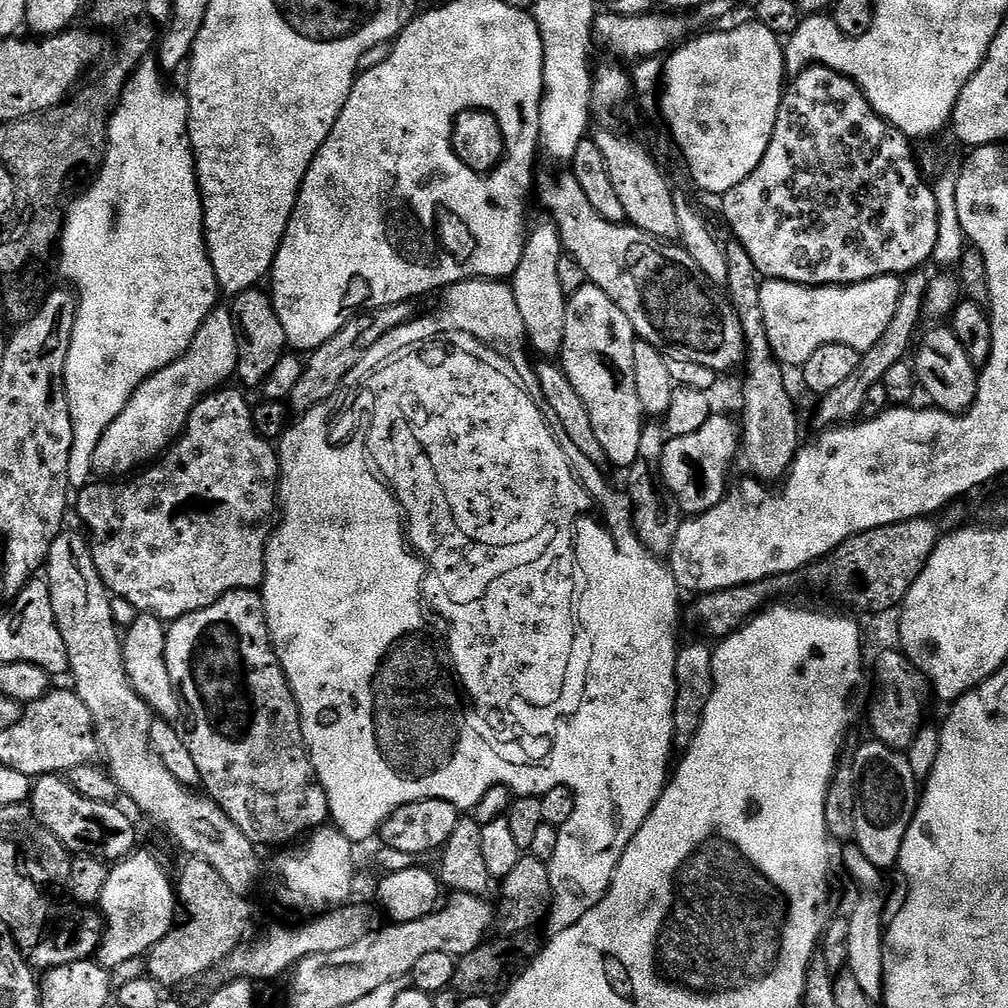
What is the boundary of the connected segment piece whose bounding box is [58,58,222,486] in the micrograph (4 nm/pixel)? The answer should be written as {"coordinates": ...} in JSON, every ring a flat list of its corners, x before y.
{"coordinates":[[145,58,140,61,124,87,120,96,120,103,112,111,112,120,108,124,108,149,104,155,104,164,95,173,92,185,76,200,76,205,69,207,64,222,64,234,58,245,58,272,65,276,74,289,78,303,76,306,76,321,74,334,70,342,70,354,66,358,66,390,68,391,68,405,70,418,74,426,74,446,70,450,70,478,69,485,83,486,93,479,92,463,94,450,98,450,98,438,122,414,122,410,130,402,134,390,146,378,150,378,166,365,173,364,184,351,192,345,192,340,198,334,204,319,217,307,221,299,220,283,216,281,214,266,208,257,208,243,204,240,204,205,200,203,200,183,196,177,196,156,192,152,192,143,188,137,188,98,183,91,175,92,168,88,165,73,155,59]]}

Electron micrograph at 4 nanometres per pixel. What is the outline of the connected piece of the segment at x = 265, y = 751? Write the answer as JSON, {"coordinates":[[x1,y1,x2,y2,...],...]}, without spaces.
{"coordinates":[[251,588,228,592,222,598,218,598,218,602,214,602,194,614,186,614,182,618,171,621,167,625,167,629,166,662,170,670,170,678,176,684,183,711,186,713,182,720,182,725,184,724,182,735,186,742,186,750,190,750,190,754,198,766,203,791,228,815,230,822,234,822,234,826,238,826,238,830,242,830,242,834,246,834,246,838,257,846,263,846,263,844,288,846,325,827,330,820,326,790,314,774,312,757,308,755,308,746,304,742,300,707,296,696,292,693,292,686,284,673,284,668,280,665,280,659,276,657,276,649,272,646,272,635,268,629,268,615,264,609,263,595]]}

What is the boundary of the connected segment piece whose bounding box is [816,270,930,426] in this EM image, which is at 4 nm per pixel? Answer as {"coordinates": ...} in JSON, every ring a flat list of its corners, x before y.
{"coordinates":[[917,270,907,273,903,277,904,292,900,296,898,310,894,312,894,318,890,320,890,326,886,326,882,338,878,338,878,342,874,342,874,346,870,346,870,350,862,353,858,367,854,370,854,374,850,374,850,378,846,378,846,382,842,382,837,388,830,390,830,394,819,397,820,409,816,412,816,420,820,424,824,424,820,426,847,426,853,423,864,411,868,391,872,387,882,384,886,373,898,362,909,359,914,348,914,341,918,336,916,327,919,326,920,320,922,321,924,316,924,299,930,283,930,276,927,276,926,273,927,271]]}

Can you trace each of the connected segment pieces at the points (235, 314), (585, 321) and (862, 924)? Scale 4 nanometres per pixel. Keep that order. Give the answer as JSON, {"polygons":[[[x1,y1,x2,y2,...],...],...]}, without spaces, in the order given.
{"polygons":[[[263,287,248,288,239,292,231,301,230,311,238,329,238,366,236,376,245,389,259,389,274,371,281,358,289,351,286,330,278,322,278,314,272,305,272,297]],[[590,282,582,286,578,294,568,297,562,367,574,390,578,390,582,402,586,402,586,410,590,410,590,422,594,426,594,434,598,434,598,442,602,442,607,463,617,464,621,470,631,468,638,458,638,446,646,423,638,400,638,382,634,378,634,346,637,339,634,326,630,326,630,318,626,318,618,305,595,284]],[[848,846,844,849,844,868,848,871,850,879,856,883,856,888,860,891,860,897,856,900,856,905,852,908,852,917,848,920,848,964,847,969,854,974,854,979,861,983,862,990,870,998,880,998,884,994,884,938,886,935,886,916,884,920,884,876,885,873,862,854,862,850,855,846]]]}

